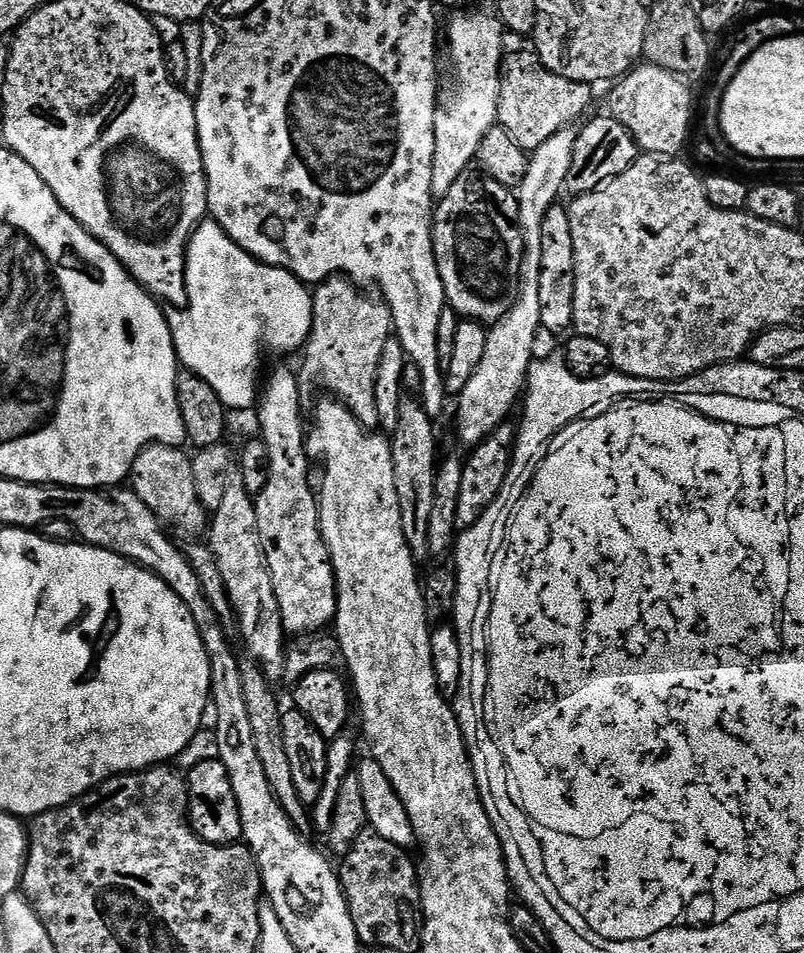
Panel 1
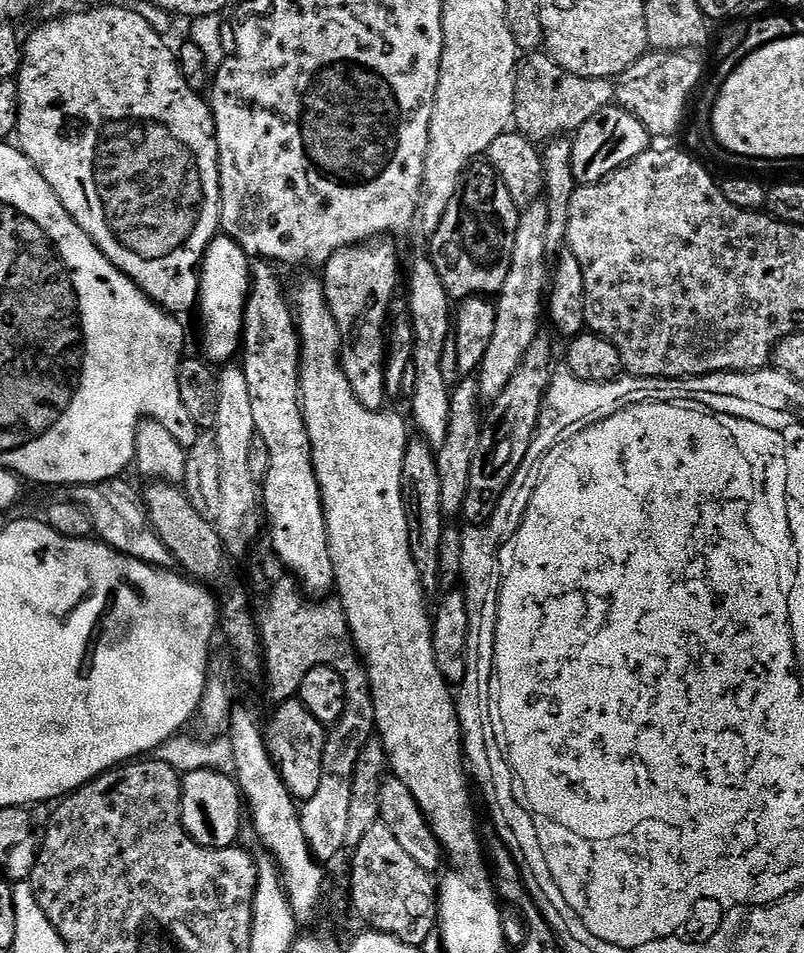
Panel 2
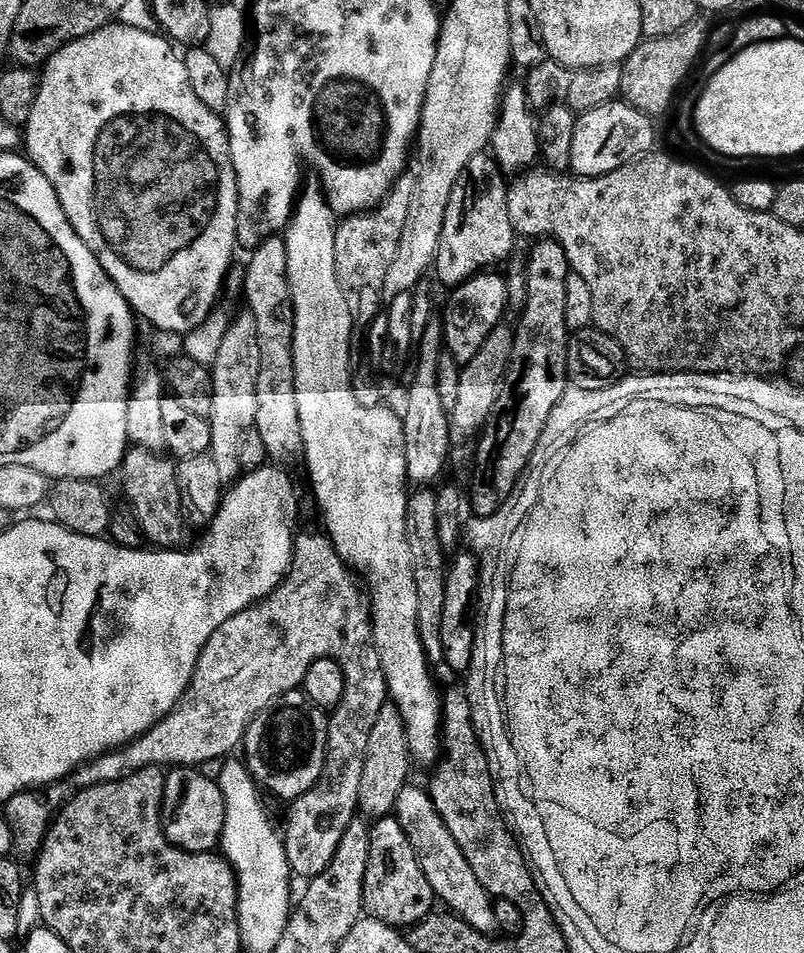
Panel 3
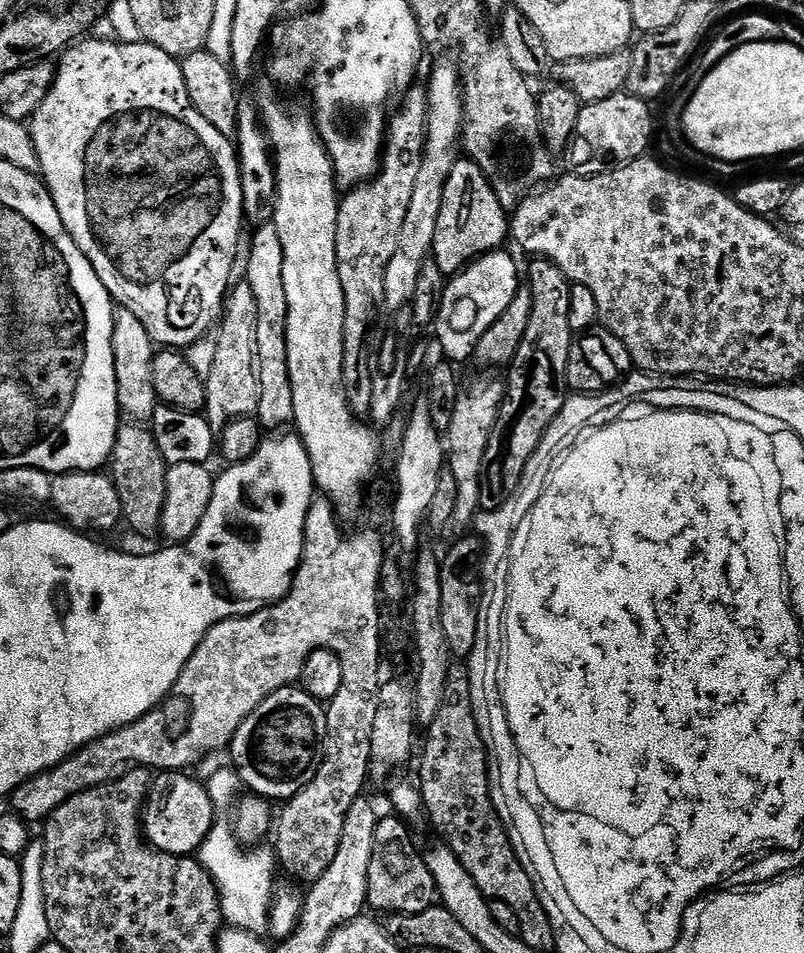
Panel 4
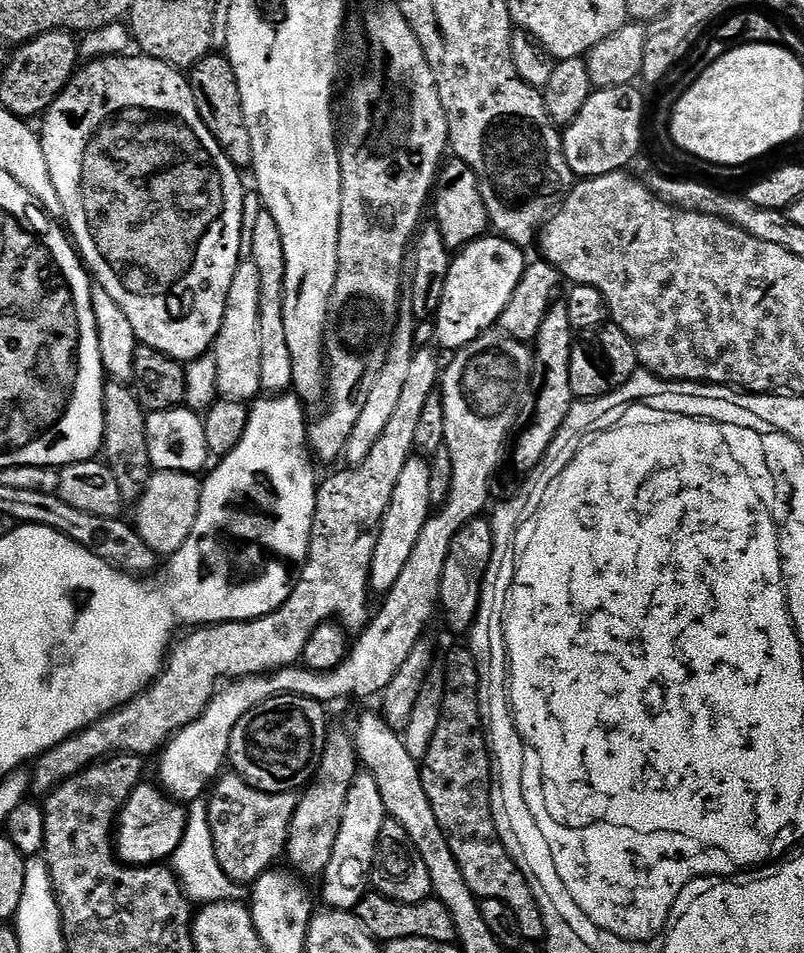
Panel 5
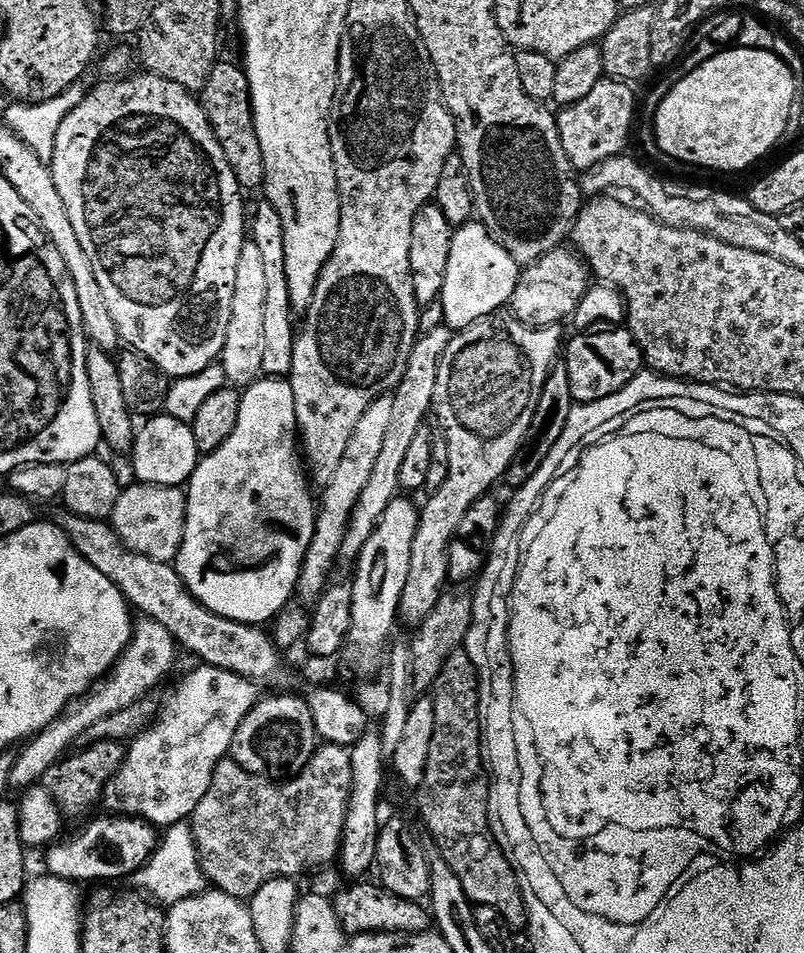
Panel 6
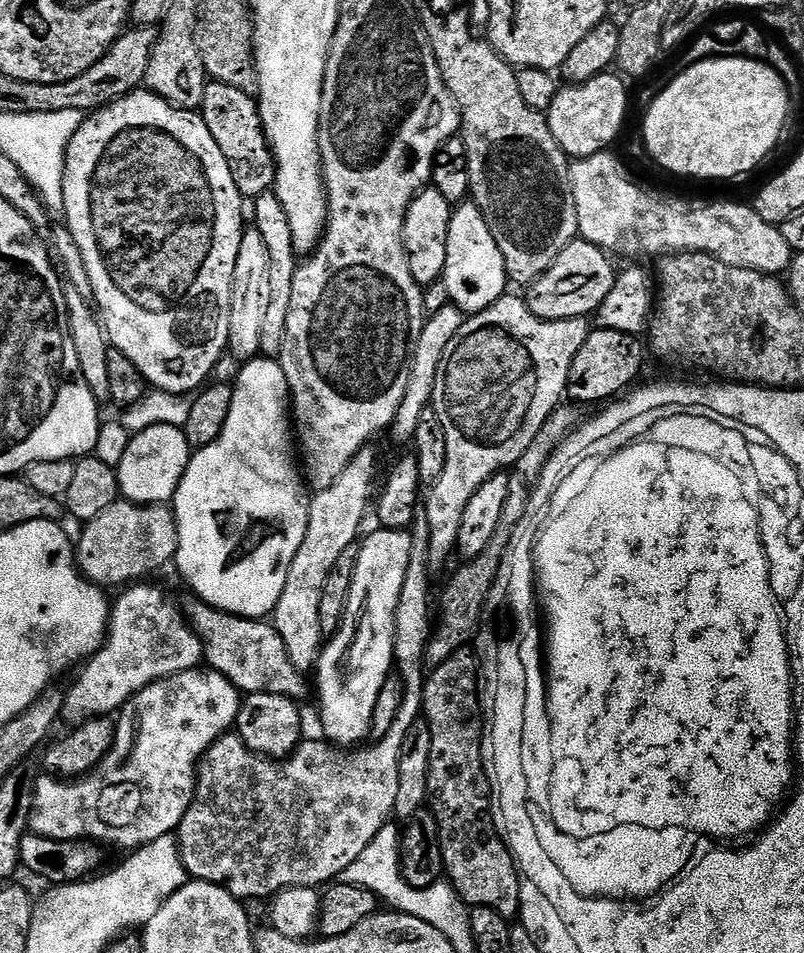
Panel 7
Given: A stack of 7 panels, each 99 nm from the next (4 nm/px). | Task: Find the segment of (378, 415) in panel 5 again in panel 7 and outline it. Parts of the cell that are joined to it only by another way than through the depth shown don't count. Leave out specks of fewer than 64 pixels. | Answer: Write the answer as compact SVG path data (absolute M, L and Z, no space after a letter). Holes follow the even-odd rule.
M371 447L362 449L348 463L346 470L342 470L342 474L338 474L338 478L331 486L319 489L315 493L316 497L311 497L308 506L306 538L302 538L302 546L298 546L298 554L294 554L294 558L290 562L290 570L286 574L286 588L282 590L282 596L278 598L274 613L274 627L284 644L288 661L297 672L307 673L315 665L317 656L320 655L322 633L318 606L322 602L322 586L326 586L326 578L330 574L330 570L334 570L340 555L349 551L357 543L358 537L361 535L360 523L363 522L367 512L369 515L370 501L374 496L372 483L376 480L376 456L372 451Z

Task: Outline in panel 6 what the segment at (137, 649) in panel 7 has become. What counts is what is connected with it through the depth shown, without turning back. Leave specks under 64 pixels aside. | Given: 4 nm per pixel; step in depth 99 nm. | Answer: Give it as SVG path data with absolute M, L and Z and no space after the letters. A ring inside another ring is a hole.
M148 617L137 619L133 625L131 642L111 671L96 682L92 691L68 706L46 730L21 747L17 753L14 769L10 772L9 787L23 790L37 785L42 775L50 770L50 766L67 755L71 747L79 741L82 733L111 714L128 709L132 704L147 697L151 693L149 691L173 668L176 652L178 653L176 640L161 623L154 622Z

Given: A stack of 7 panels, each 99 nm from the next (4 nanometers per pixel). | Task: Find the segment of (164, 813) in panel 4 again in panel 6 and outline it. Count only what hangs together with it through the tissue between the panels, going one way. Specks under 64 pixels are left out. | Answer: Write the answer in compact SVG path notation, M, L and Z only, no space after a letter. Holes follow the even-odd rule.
M107 814L101 820L89 819L77 836L53 843L44 856L47 875L69 880L77 885L116 882L132 878L156 852L158 832L153 825L138 816Z

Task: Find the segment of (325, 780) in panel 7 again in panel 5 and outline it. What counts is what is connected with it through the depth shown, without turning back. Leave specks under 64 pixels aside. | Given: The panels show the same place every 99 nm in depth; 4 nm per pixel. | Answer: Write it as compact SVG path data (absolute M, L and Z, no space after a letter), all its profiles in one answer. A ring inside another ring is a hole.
M224 774L215 781L208 799L208 818L213 832L214 854L218 866L241 886L256 881L263 872L271 869L276 859L285 855L288 837L292 834L292 819L296 817L298 796L296 792L263 792L250 786L241 776Z

